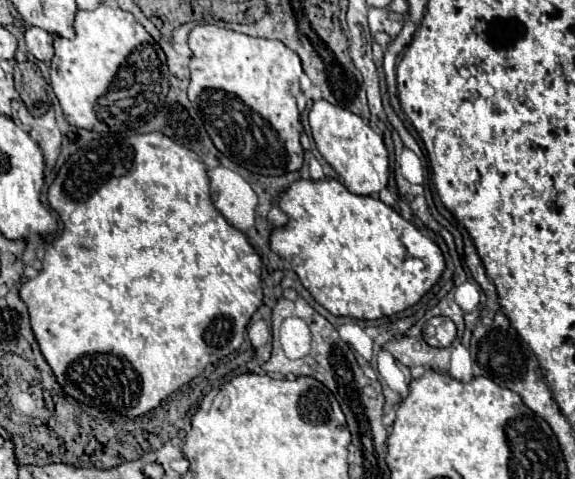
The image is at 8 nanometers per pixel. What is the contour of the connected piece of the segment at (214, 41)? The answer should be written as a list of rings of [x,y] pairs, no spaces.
[[[217,25],[193,27],[189,33],[189,49],[193,51],[189,63],[189,101],[199,109],[203,127],[213,145],[231,161],[259,175],[283,175],[287,171],[301,169],[303,147],[299,141],[299,111],[295,99],[301,93],[299,75],[303,69],[297,53],[287,49],[281,41],[249,37]]]

